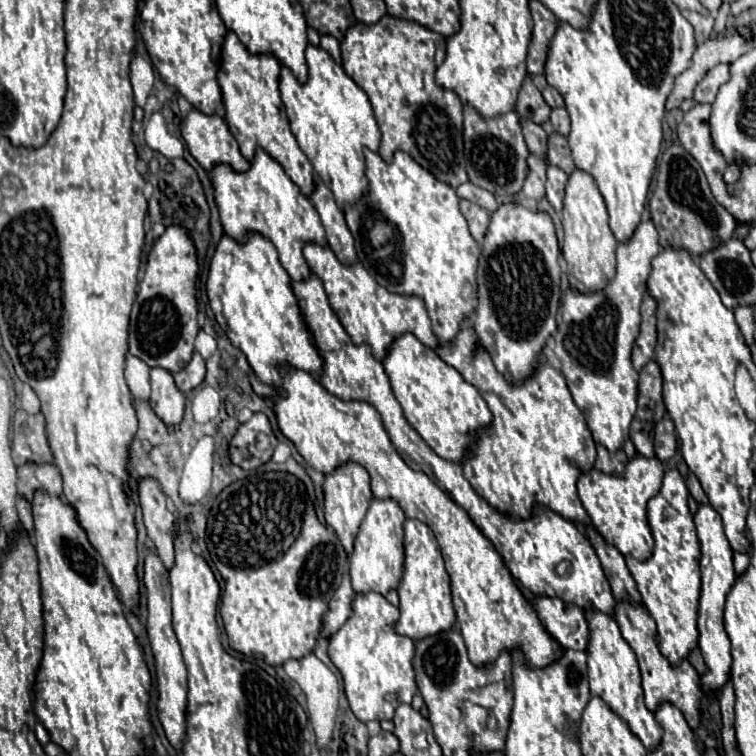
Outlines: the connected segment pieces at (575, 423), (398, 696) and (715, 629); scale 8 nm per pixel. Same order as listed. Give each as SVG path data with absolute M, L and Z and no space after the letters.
M469 321L461 325L459 335L455 341L449 345L441 345L435 349L445 363L455 367L471 385L475 385L481 393L481 397L487 401L491 413L493 413L493 423L485 431L481 431L479 441L475 447L469 451L469 455L463 459L463 475L471 483L471 487L501 515L513 517L513 519L529 519L533 515L533 509L543 505L551 509L553 513L561 515L567 521L579 523L579 525L589 525L589 515L585 513L579 495L577 495L577 479L583 473L593 469L595 463L595 441L591 437L591 431L587 429L585 417L575 405L565 377L555 371L549 363L541 363L535 371L535 375L525 381L523 385L515 387L507 383L501 373L493 367L491 357L481 349L481 343L477 341L477 335L473 333L473 327Z
M379 593L355 595L353 615L349 621L329 639L329 657L343 675L345 695L351 711L363 723L367 721L389 721L397 705L411 703L415 685L413 655L415 643L409 637L395 633L399 609L393 607Z
M701 505L695 513L695 527L701 543L701 599L699 599L699 649L705 657L705 663L709 671L701 675L701 687L707 695L721 691L725 681L729 679L731 671L731 649L729 649L729 637L723 629L723 605L729 589L735 583L735 571L733 571L733 549L725 537L723 523L719 513L711 505Z

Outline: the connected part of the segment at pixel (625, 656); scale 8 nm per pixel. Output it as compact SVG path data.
M585 613L589 617L589 649L587 649L587 675L589 689L593 697L601 697L607 707L617 713L627 727L641 739L647 751L657 749L661 743L661 725L657 725L655 715L643 703L641 689L641 671L637 665L637 657L627 641L621 637L617 623L605 613Z

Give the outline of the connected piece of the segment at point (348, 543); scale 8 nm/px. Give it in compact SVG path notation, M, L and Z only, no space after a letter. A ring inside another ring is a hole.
M347 463L343 467L337 467L335 473L327 475L325 483L323 483L323 491L325 491L325 521L327 521L327 525L331 525L335 529L339 541L343 543L343 547L347 551L347 557L351 557L359 525L361 525L361 521L363 521L363 517L365 517L365 513L369 509L369 501L373 499L369 481L371 481L369 473L361 465Z

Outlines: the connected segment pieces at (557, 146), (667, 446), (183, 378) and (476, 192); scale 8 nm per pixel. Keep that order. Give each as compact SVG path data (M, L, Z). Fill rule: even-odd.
M553 133L549 137L549 151L547 151L547 161L551 165L557 165L559 169L563 169L567 175L573 173L575 165L573 165L573 159L571 159L571 153L569 153L569 145L567 145L567 139L561 137L559 133Z
M669 417L661 419L655 427L655 453L657 459L667 461L675 455L677 449L677 437L675 437L675 427Z
M195 351L193 357L191 357L191 361L179 373L175 373L173 377L175 377L177 387L183 393L199 387L203 383L203 379L205 379L205 359Z
M473 183L461 185L461 187L457 189L457 195L463 197L463 199L467 199L467 201L471 201L471 203L475 203L475 205L479 205L479 207L483 207L483 209L487 209L489 213L497 211L497 207L499 207L497 199L495 199L489 191L481 189L481 187L473 185Z

